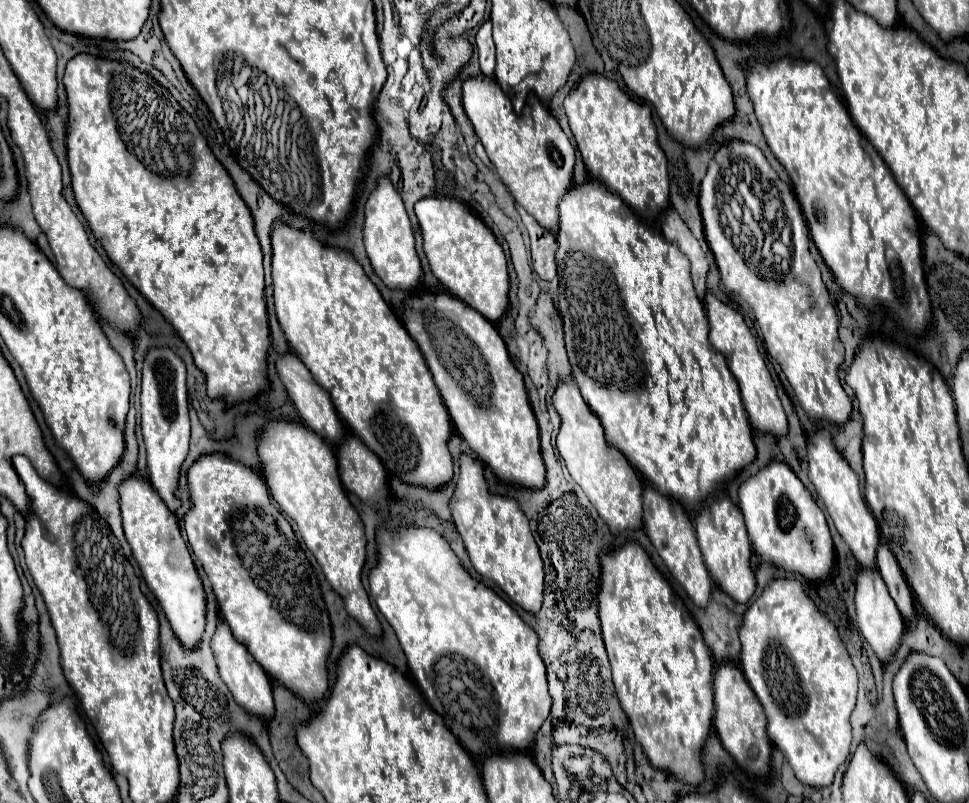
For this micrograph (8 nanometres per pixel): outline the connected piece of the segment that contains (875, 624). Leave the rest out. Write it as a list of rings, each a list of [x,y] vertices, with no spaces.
[[[860,570],[856,578],[856,614],[862,636],[872,646],[878,660],[882,664],[888,664],[900,646],[906,624],[900,612],[896,612],[896,604],[892,604],[892,596],[888,596],[888,588],[884,588],[884,580],[880,580],[880,574],[876,570],[874,572]]]

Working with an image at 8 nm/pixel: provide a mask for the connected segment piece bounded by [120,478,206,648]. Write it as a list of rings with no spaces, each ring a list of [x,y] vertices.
[[[128,478],[120,484],[120,510],[126,540],[140,566],[144,582],[162,606],[180,644],[184,648],[196,648],[206,624],[206,594],[198,570],[190,558],[190,550],[180,536],[178,518],[156,496],[152,484],[144,478]]]

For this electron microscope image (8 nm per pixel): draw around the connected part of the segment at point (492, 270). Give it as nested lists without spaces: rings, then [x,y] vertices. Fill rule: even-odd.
[[[420,198],[414,206],[424,236],[424,254],[432,274],[448,288],[450,294],[464,300],[490,322],[504,316],[508,308],[508,262],[494,232],[460,200]]]

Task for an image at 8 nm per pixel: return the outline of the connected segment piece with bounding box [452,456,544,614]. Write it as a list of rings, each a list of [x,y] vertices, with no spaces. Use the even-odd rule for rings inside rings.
[[[470,456],[460,458],[460,478],[452,496],[452,506],[456,502],[466,502],[476,508],[476,514],[472,508],[454,508],[454,524],[464,540],[476,572],[498,584],[512,598],[512,602],[526,612],[538,612],[544,596],[544,564],[534,542],[528,518],[520,510],[518,502],[490,493],[484,478],[484,464]]]

